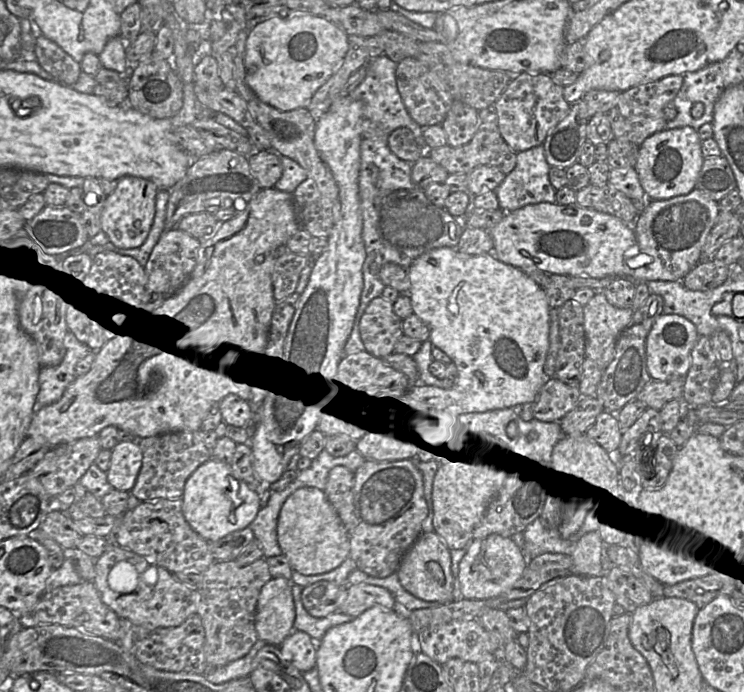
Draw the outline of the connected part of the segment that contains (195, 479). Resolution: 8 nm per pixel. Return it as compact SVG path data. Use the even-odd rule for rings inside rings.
M213 458L201 464L190 475L181 498L185 520L209 542L248 527L261 508L259 494L233 473L231 464Z

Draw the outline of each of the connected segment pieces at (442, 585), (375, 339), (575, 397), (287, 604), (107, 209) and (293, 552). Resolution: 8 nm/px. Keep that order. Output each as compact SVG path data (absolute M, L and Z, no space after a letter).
M422 532L404 554L397 570L402 586L414 596L440 604L459 599L458 586L451 571L450 549L434 532Z
M381 296L374 298L366 307L359 322L360 338L365 348L364 351L378 359L383 359L394 353L395 345L403 335L401 324L402 320L393 312L393 303Z
M550 378L533 402L533 419L542 422L558 422L571 411L582 398L578 386L569 386Z
M284 577L271 578L261 589L255 627L259 639L280 646L294 630L295 605L292 581Z
M134 176L119 178L114 190L105 196L99 213L101 231L118 249L132 249L146 239L155 214L155 199L159 188L150 180Z
M317 487L299 488L285 500L278 517L277 538L292 569L305 575L329 572L350 553L349 533L324 491Z

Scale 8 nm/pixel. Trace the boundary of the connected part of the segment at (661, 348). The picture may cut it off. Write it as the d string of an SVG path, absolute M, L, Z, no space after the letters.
M661 314L646 339L647 368L652 380L685 378L691 365L692 349L699 337L695 325L687 318L676 314Z

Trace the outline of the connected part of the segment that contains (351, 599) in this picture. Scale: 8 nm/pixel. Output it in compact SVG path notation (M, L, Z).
M347 584L347 597L339 606L338 611L352 617L357 617L374 605L388 609L396 608L393 595L385 588L368 584Z

